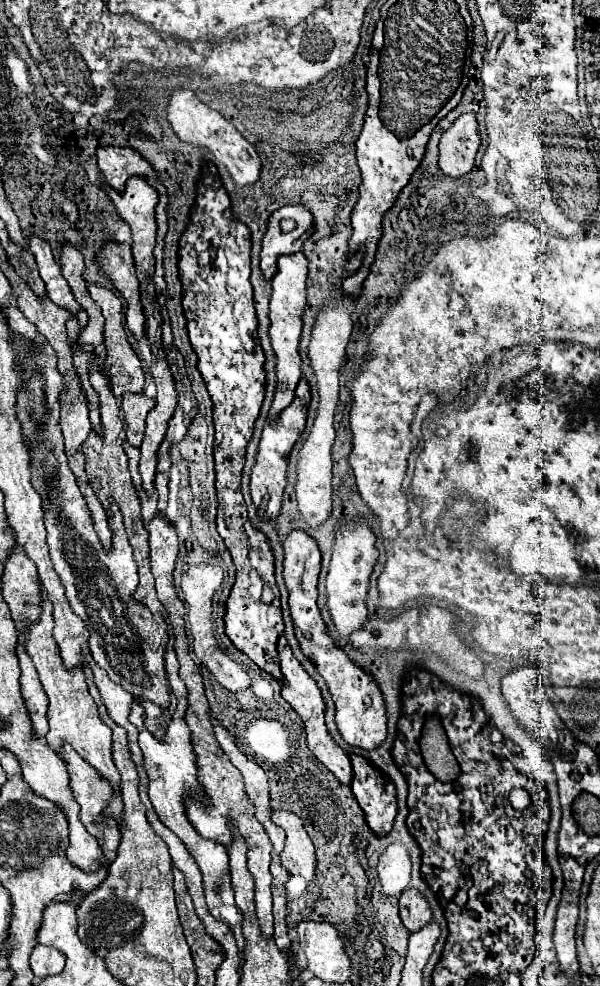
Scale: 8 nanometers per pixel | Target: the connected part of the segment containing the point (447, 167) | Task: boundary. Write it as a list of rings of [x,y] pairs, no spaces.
[[[462,114],[440,138],[440,170],[450,178],[468,174],[474,166],[476,152],[480,148],[476,114]]]

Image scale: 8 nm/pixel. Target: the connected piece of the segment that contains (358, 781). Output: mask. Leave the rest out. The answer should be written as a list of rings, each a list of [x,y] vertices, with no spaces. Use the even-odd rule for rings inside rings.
[[[350,754],[350,762],[354,770],[352,792],[366,816],[366,824],[378,838],[384,838],[392,830],[398,812],[394,784],[362,756]]]

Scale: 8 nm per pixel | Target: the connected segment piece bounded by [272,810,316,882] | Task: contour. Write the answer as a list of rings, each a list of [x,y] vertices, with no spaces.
[[[276,810],[272,812],[272,822],[284,828],[286,832],[286,846],[280,854],[282,866],[290,874],[298,874],[310,882],[314,878],[316,858],[314,858],[314,844],[302,826],[302,820],[294,812]]]

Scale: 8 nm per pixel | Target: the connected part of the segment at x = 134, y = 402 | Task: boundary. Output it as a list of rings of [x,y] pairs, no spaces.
[[[122,394],[122,412],[124,412],[124,430],[126,430],[126,440],[134,446],[140,448],[144,440],[144,420],[148,412],[154,408],[154,400],[146,398],[144,394]]]

